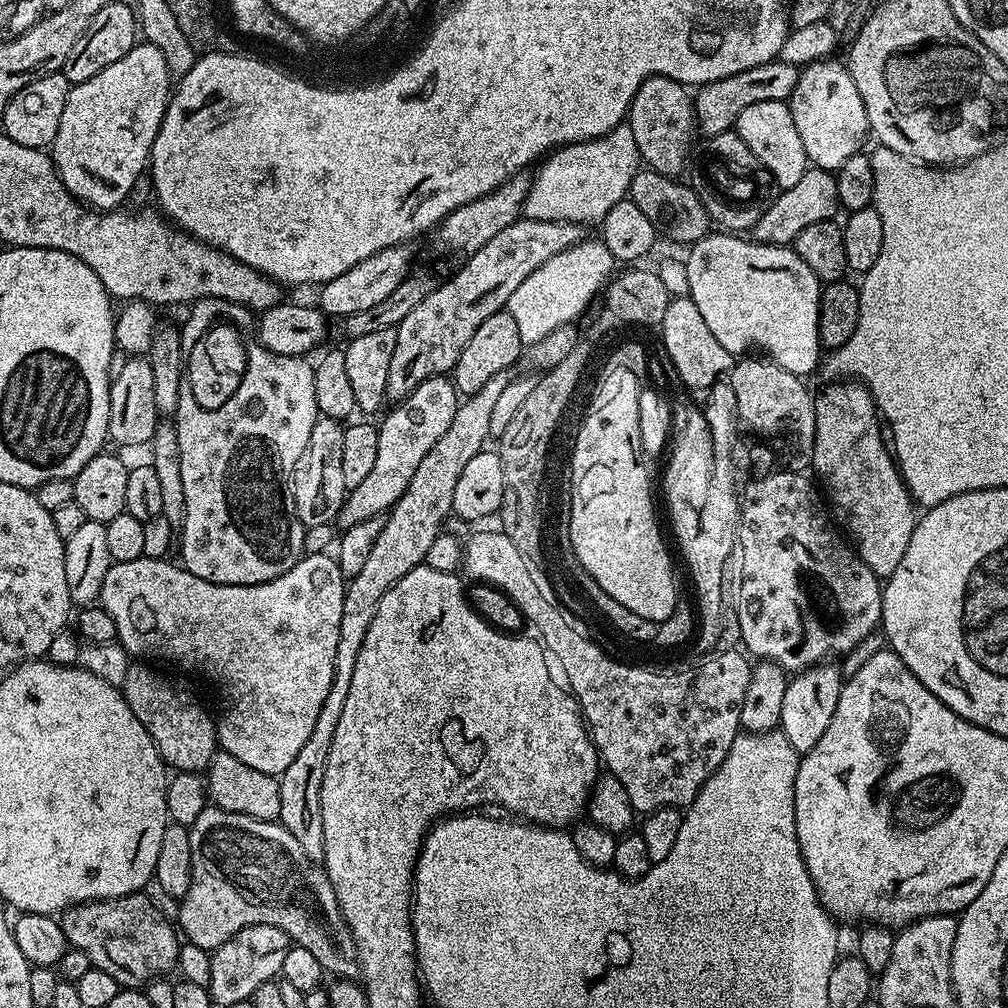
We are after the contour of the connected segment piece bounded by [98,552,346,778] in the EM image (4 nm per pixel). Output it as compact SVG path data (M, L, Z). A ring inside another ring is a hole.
M328 552L301 555L298 563L290 566L286 574L261 584L211 584L190 574L179 563L171 564L170 561L171 559L168 558L151 560L143 555L134 562L113 563L112 569L108 571L102 582L99 607L104 608L106 614L114 620L116 640L128 651L129 657L143 658L148 662L173 660L174 663L181 664L184 668L193 668L194 671L209 676L214 683L220 684L225 698L228 699L228 705L216 720L216 738L219 747L234 754L238 762L246 762L246 766L254 770L262 770L262 774L280 777L286 766L294 762L294 757L298 755L298 750L302 750L306 738L310 738L310 733L314 730L314 722L318 722L318 713L322 711L322 702L326 702L326 694L330 694L330 682L334 678L334 653L338 651L338 626L342 626L342 602L346 587L346 577L336 564L335 555Z

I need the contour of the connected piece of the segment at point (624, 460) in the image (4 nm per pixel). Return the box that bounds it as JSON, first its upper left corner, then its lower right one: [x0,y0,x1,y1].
[569,373,678,622]

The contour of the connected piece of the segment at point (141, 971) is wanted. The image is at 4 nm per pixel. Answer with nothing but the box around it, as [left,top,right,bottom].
[58,894,181,989]

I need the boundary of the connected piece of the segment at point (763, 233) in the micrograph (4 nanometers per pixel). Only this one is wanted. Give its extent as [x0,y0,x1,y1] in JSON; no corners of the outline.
[754,166,841,245]

